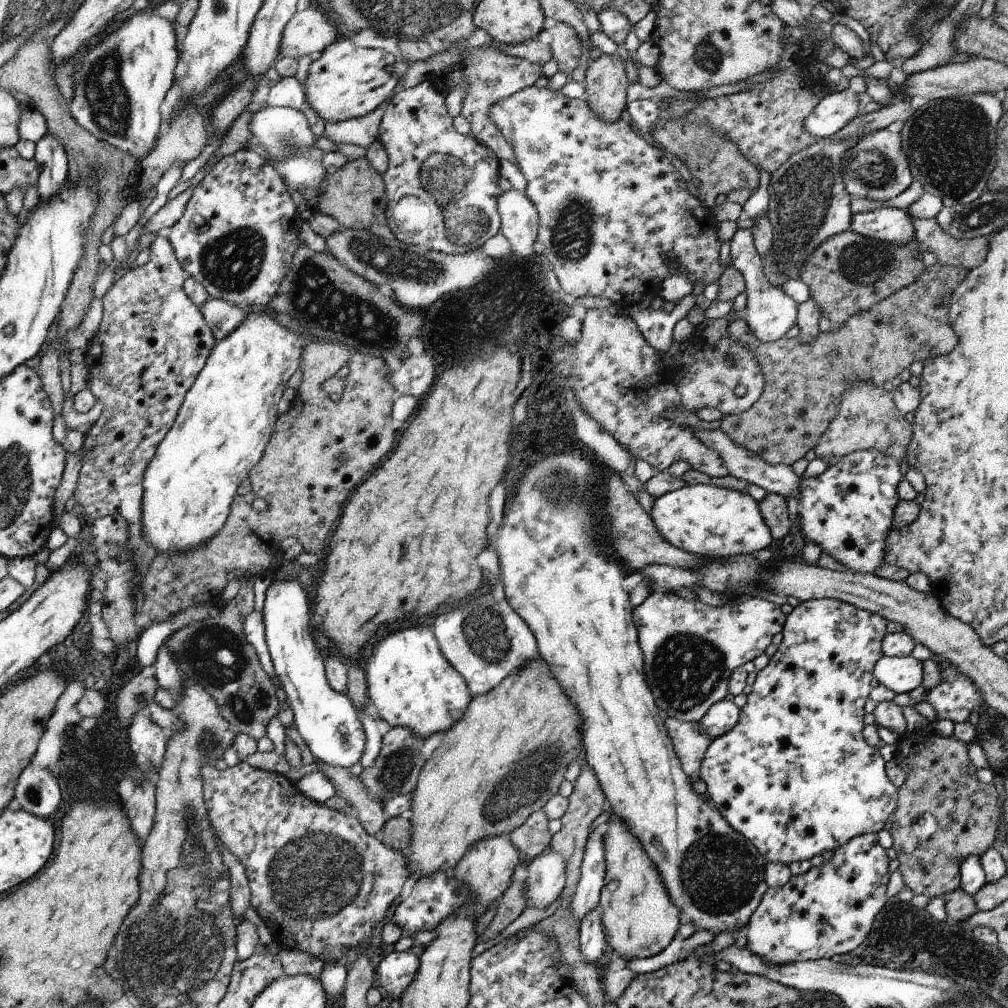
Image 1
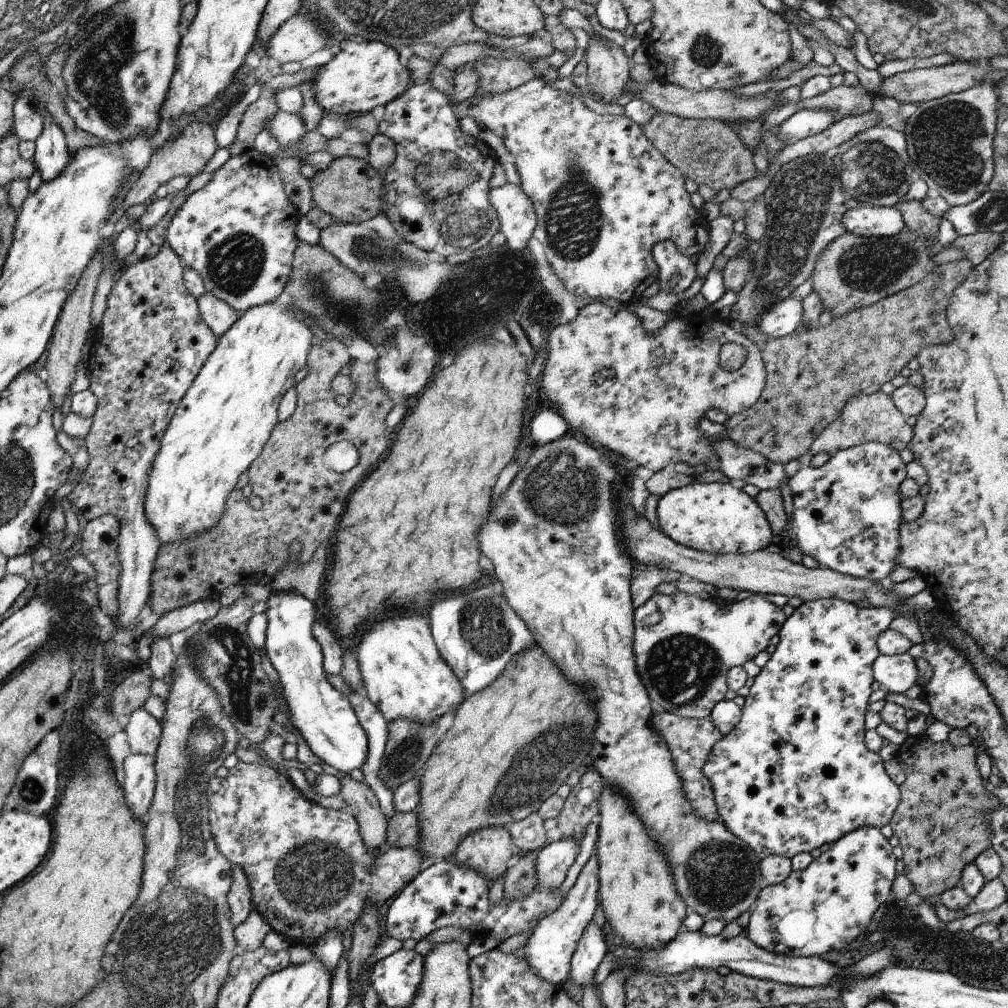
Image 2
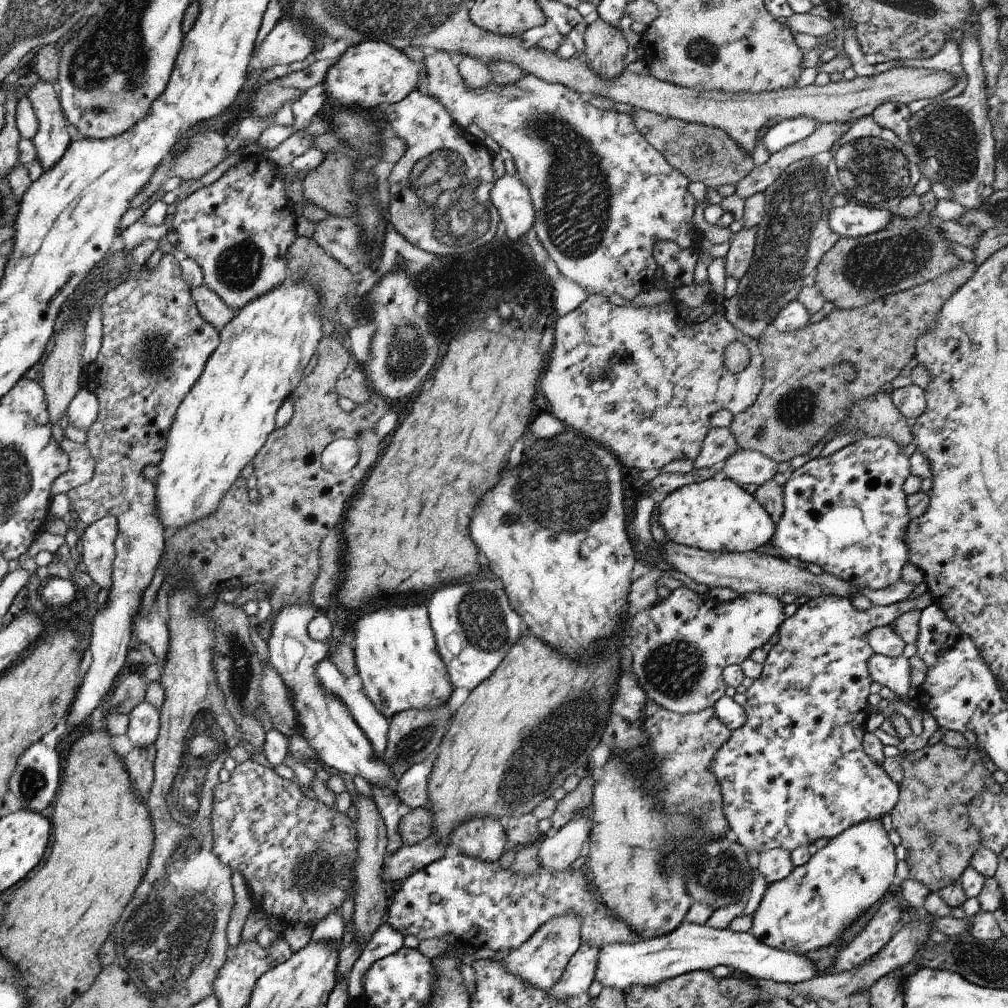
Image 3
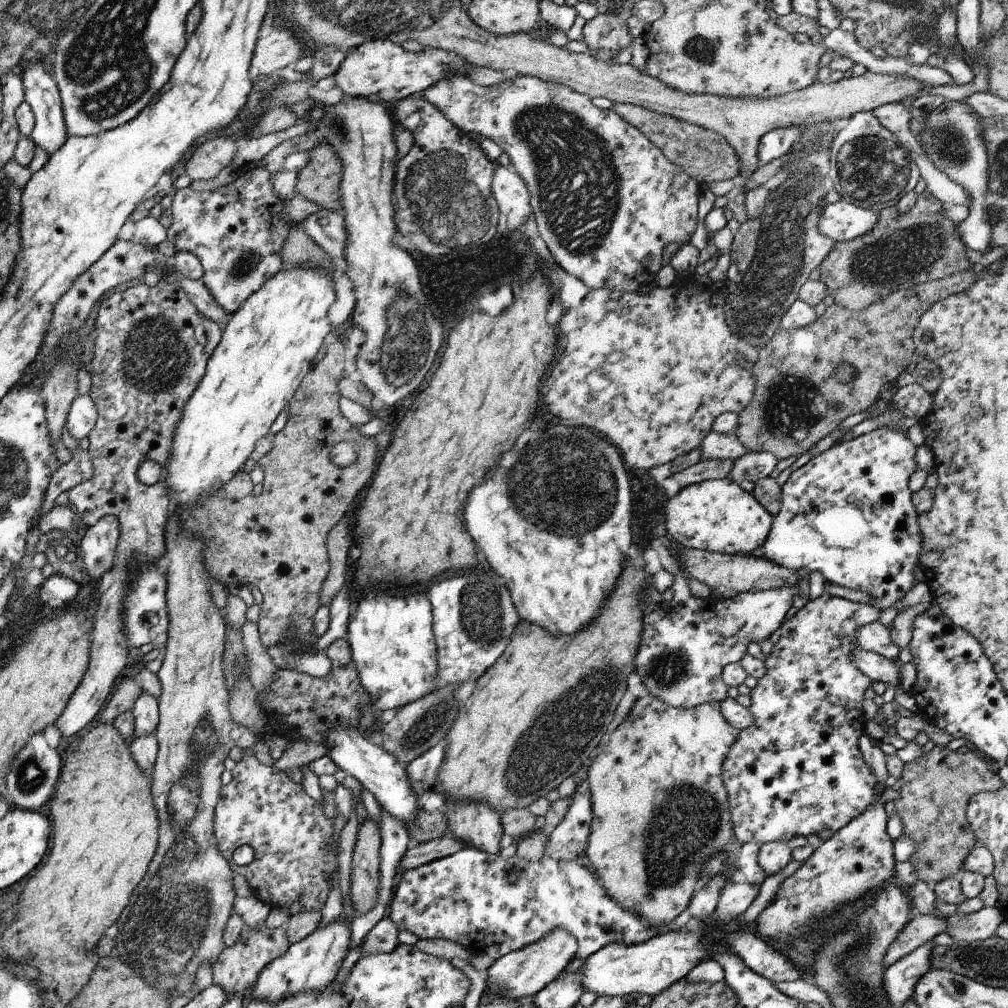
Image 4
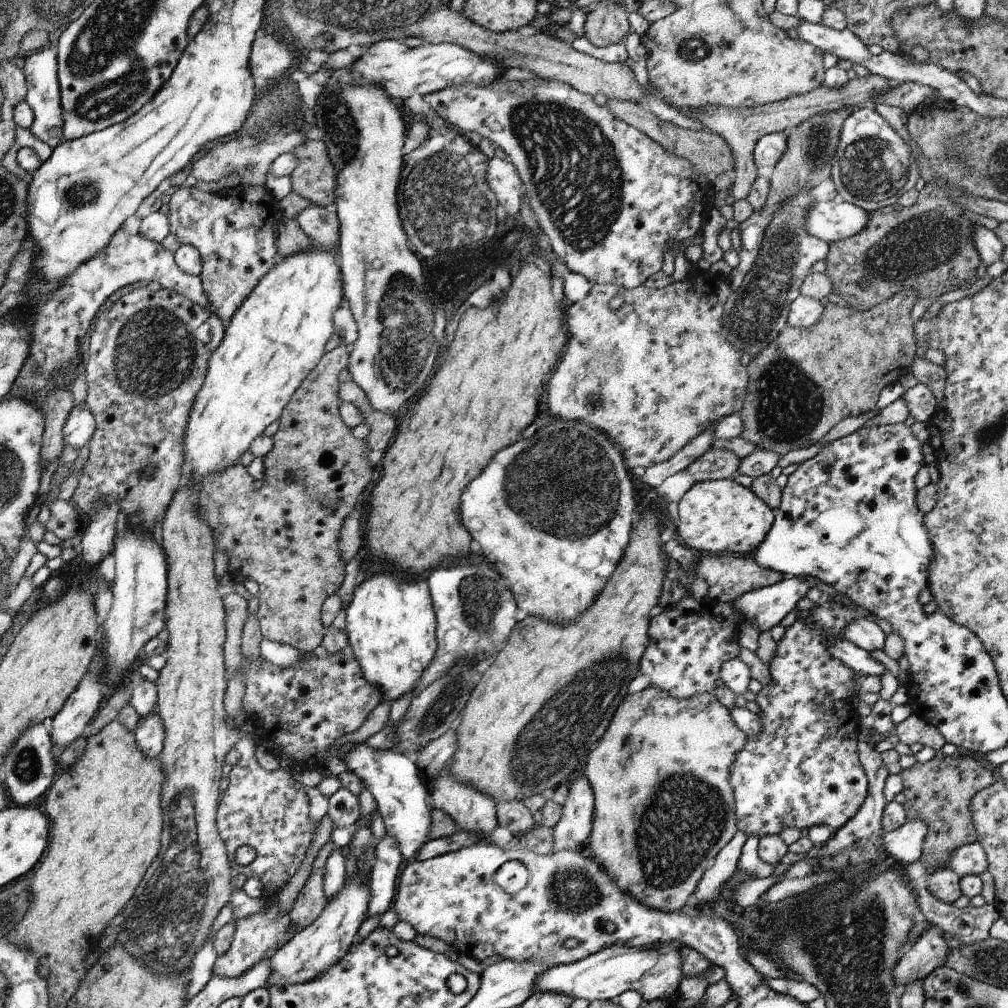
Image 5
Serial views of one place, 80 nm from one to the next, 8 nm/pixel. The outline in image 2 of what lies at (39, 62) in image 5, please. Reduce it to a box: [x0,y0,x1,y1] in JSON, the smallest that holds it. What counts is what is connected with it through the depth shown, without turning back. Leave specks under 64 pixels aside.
[32,105,72,183]

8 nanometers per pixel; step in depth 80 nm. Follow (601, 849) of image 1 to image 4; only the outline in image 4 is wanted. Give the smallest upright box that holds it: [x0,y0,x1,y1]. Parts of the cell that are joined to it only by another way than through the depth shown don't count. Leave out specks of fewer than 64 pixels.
[486,927,578,999]

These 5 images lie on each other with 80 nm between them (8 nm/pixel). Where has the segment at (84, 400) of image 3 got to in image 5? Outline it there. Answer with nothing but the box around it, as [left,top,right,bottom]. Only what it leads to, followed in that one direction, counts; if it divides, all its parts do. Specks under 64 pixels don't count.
[62,404,95,452]

